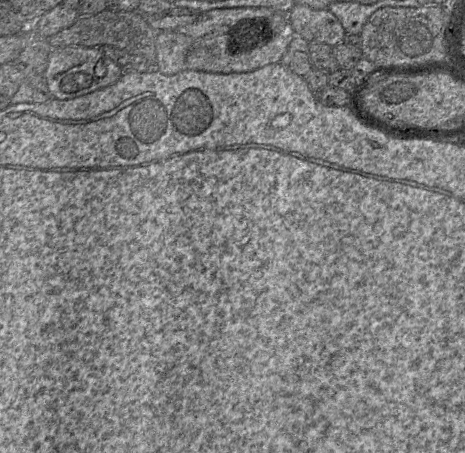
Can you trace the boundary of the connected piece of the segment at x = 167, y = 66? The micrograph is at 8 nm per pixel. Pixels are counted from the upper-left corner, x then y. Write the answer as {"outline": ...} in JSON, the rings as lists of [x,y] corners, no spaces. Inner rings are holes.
{"outline":[[[161,30],[156,36],[155,69],[164,75],[175,75],[186,69],[186,57],[194,40],[176,30]]]}

